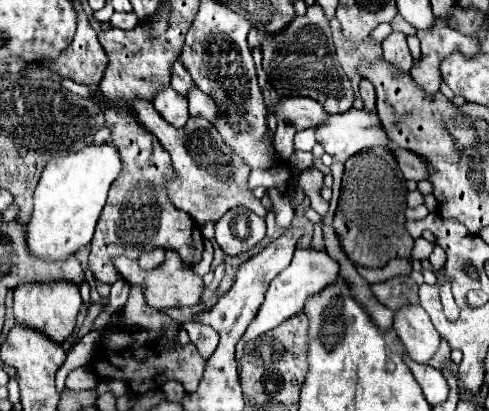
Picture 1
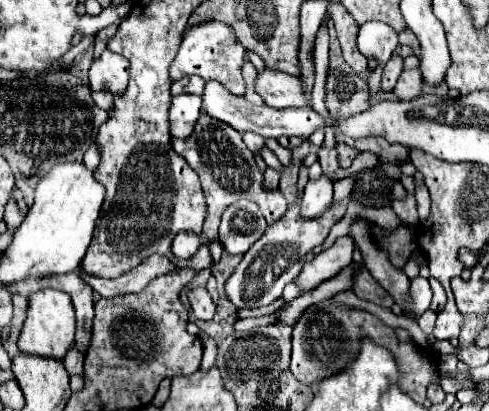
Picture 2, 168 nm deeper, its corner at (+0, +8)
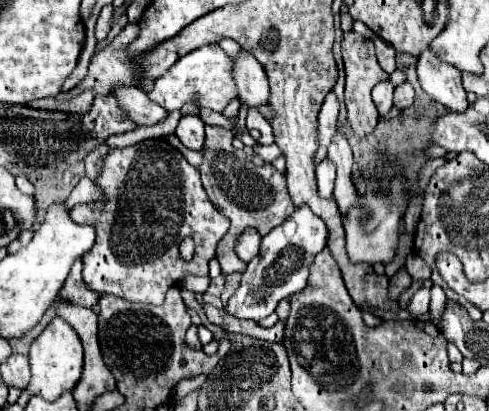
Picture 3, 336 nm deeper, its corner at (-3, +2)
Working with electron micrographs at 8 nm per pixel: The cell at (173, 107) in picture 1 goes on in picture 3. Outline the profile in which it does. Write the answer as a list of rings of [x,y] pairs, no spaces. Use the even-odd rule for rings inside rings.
[[[186,114],[180,118],[176,136],[190,150],[200,150],[204,144],[204,122],[196,114]]]

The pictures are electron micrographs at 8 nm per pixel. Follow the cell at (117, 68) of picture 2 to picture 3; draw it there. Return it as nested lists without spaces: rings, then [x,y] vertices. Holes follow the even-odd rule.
[[[118,84],[114,88],[114,92],[110,94],[116,98],[120,110],[134,120],[138,126],[152,126],[156,122],[160,122],[162,118],[166,118],[166,110],[162,110],[162,106],[154,104],[142,90],[138,90],[136,86],[126,86],[126,84]]]

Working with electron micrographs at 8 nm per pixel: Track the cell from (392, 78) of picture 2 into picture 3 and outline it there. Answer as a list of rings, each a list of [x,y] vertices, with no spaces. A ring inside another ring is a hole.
[[[382,80],[380,84],[374,86],[372,100],[374,100],[380,116],[384,116],[392,110],[392,92],[394,92],[394,84],[390,80]]]

